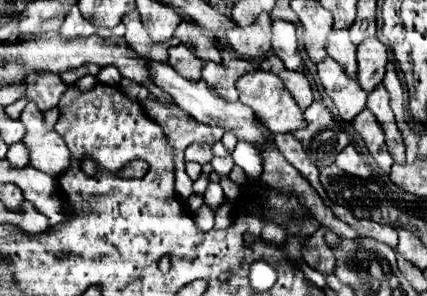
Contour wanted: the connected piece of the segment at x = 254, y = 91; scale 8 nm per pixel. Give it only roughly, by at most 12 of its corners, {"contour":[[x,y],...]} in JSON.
{"contour":[[265,70],[237,80],[239,100],[273,134],[305,126],[281,78]]}

